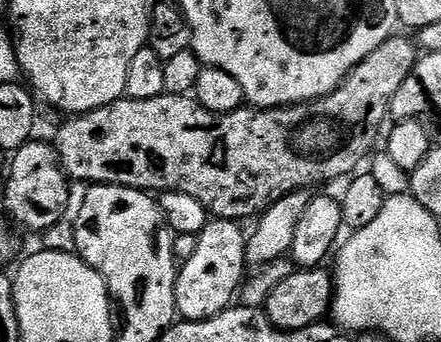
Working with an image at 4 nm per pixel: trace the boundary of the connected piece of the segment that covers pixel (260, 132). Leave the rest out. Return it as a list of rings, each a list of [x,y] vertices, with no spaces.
[[[401,35],[389,36],[383,46],[371,50],[334,92],[302,104],[279,108],[242,106],[234,112],[212,112],[192,95],[166,94],[146,100],[122,98],[90,112],[70,115],[66,119],[69,121],[57,132],[57,157],[61,159],[66,176],[74,181],[186,192],[197,196],[214,217],[238,222],[244,221],[244,216],[256,217],[279,198],[290,196],[301,188],[312,189],[313,184],[348,177],[360,169],[357,167],[361,159],[372,150],[381,132],[381,123],[390,115],[395,94],[405,79],[414,75],[419,48],[410,37],[409,41]]]

